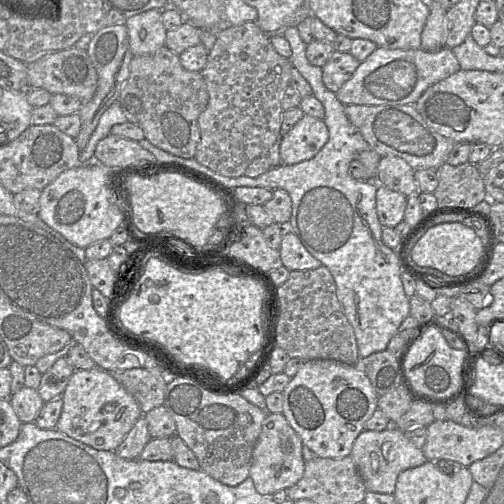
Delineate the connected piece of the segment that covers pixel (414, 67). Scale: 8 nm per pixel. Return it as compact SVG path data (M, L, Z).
M377 47L360 62L353 76L335 93L346 105L406 105L415 104L431 85L459 71L460 65L451 48L437 50L389 49Z

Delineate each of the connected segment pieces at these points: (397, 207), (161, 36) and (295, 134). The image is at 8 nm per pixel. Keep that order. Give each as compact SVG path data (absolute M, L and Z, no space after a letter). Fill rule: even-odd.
M378 184L376 210L383 227L394 228L404 220L407 196Z
M150 9L126 20L129 46L134 56L153 54L165 46L167 31L161 15L161 10Z
M304 116L284 135L280 145L281 163L295 165L312 159L329 139L324 120Z

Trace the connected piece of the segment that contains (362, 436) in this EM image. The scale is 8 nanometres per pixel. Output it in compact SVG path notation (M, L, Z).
M390 425L383 431L363 430L354 441L350 454L367 491L393 494L398 475L427 461L422 448L409 440L404 431Z

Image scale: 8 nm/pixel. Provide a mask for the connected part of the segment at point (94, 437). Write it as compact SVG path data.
M101 368L76 370L62 393L63 407L56 429L96 450L115 451L143 415L134 397Z

